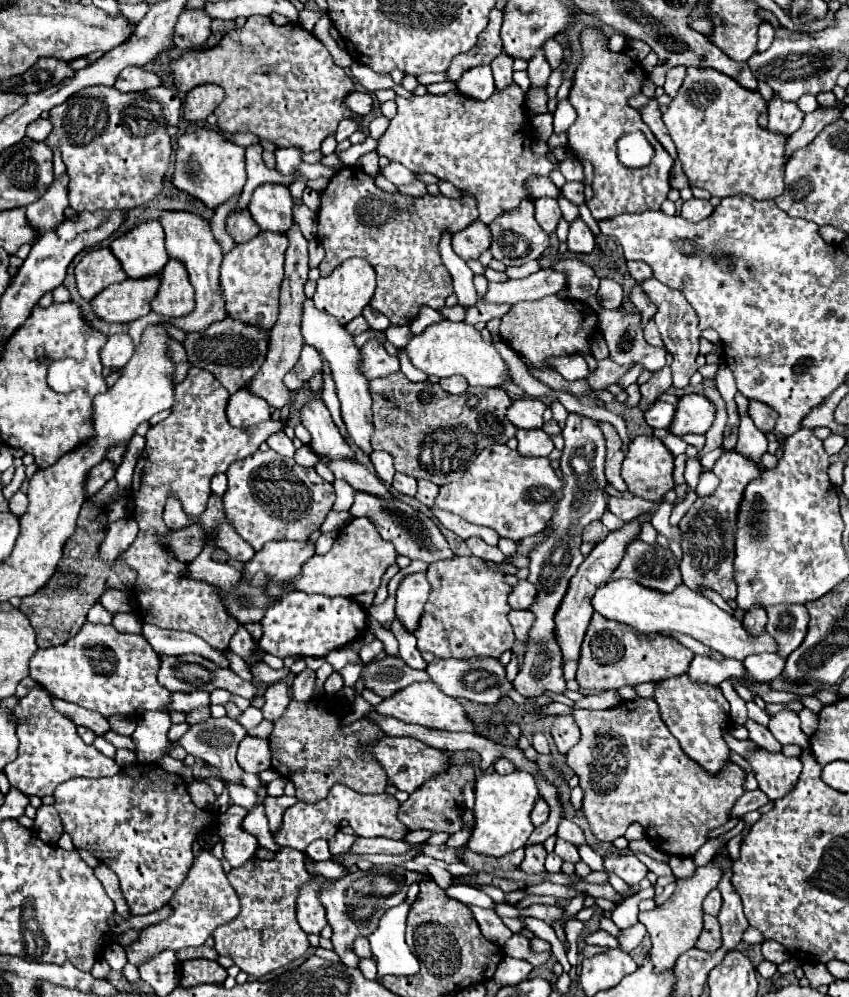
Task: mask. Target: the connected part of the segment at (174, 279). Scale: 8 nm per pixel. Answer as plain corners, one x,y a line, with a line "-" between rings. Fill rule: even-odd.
168,260
162,270
162,288
152,300
152,310
164,318
188,316
194,310
194,288
182,262

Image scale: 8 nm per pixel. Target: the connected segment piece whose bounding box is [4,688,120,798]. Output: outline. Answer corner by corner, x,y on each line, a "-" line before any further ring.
34,688
14,706
12,712
18,724
16,734
20,738
20,748
18,758
10,762
4,772
10,780
10,786
18,788
26,796
50,796
60,782
66,782
74,776
102,778
120,772
116,760
102,756
94,746
88,746
78,738
76,726
64,714
54,710
50,704
50,694
44,688

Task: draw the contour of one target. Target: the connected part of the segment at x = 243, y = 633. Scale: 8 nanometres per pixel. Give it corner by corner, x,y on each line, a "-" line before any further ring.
240,626
238,628
238,632
232,636
232,640
230,640
230,650
232,652
236,652
240,658
244,658
244,656
254,656
254,648
256,648
258,644
254,642
254,638
252,638
252,634
244,628
244,626

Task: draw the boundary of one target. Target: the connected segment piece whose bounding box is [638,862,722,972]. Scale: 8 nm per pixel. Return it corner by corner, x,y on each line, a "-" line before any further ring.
706,864
696,870
696,874
688,880
678,880
676,892
658,908
652,912
640,912
638,920
646,926
650,938
652,938
652,948
648,954
648,960
654,964
654,972
668,972
674,968
678,956
690,948
696,946
698,936
702,932
702,900
710,890
716,888
722,872
718,864

